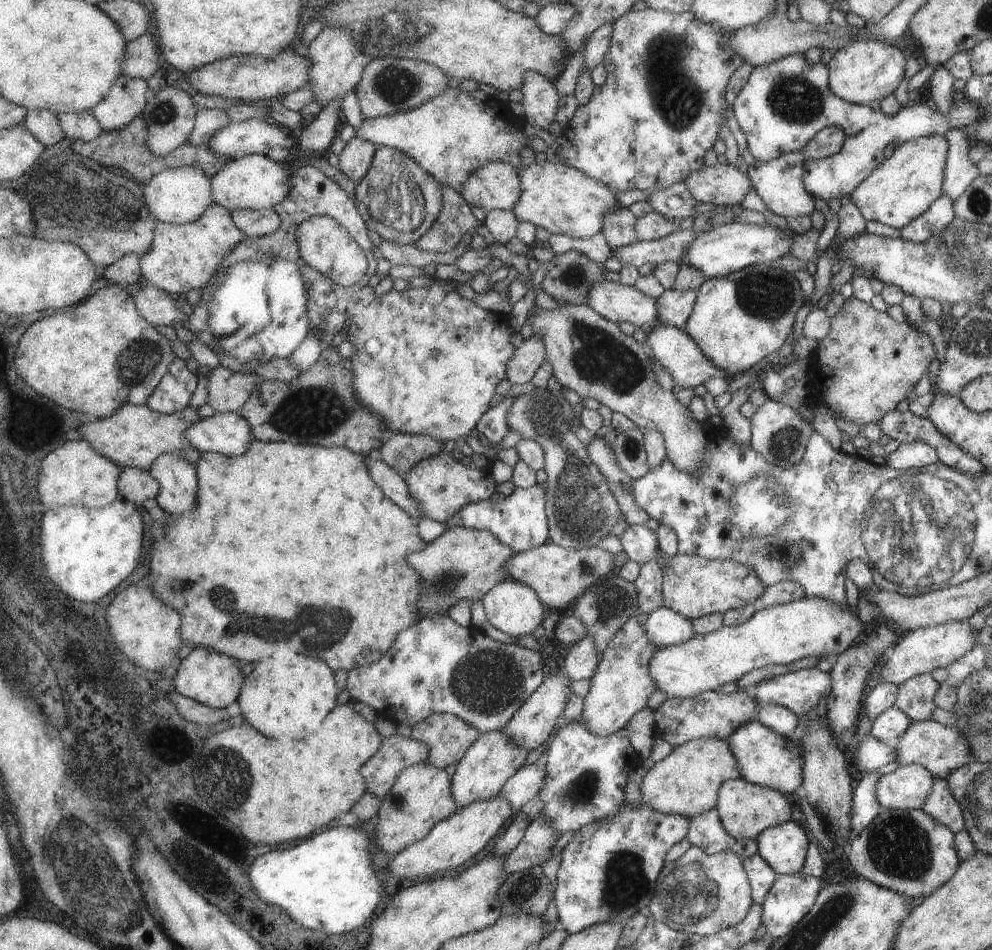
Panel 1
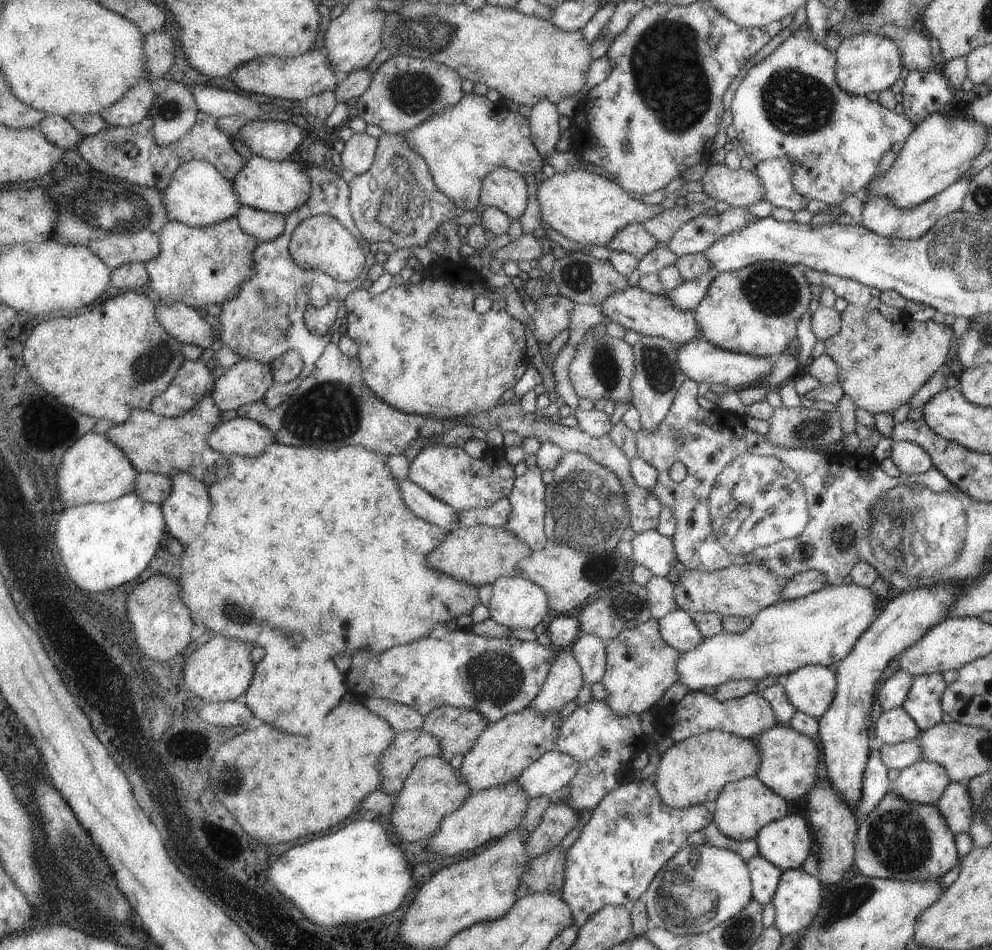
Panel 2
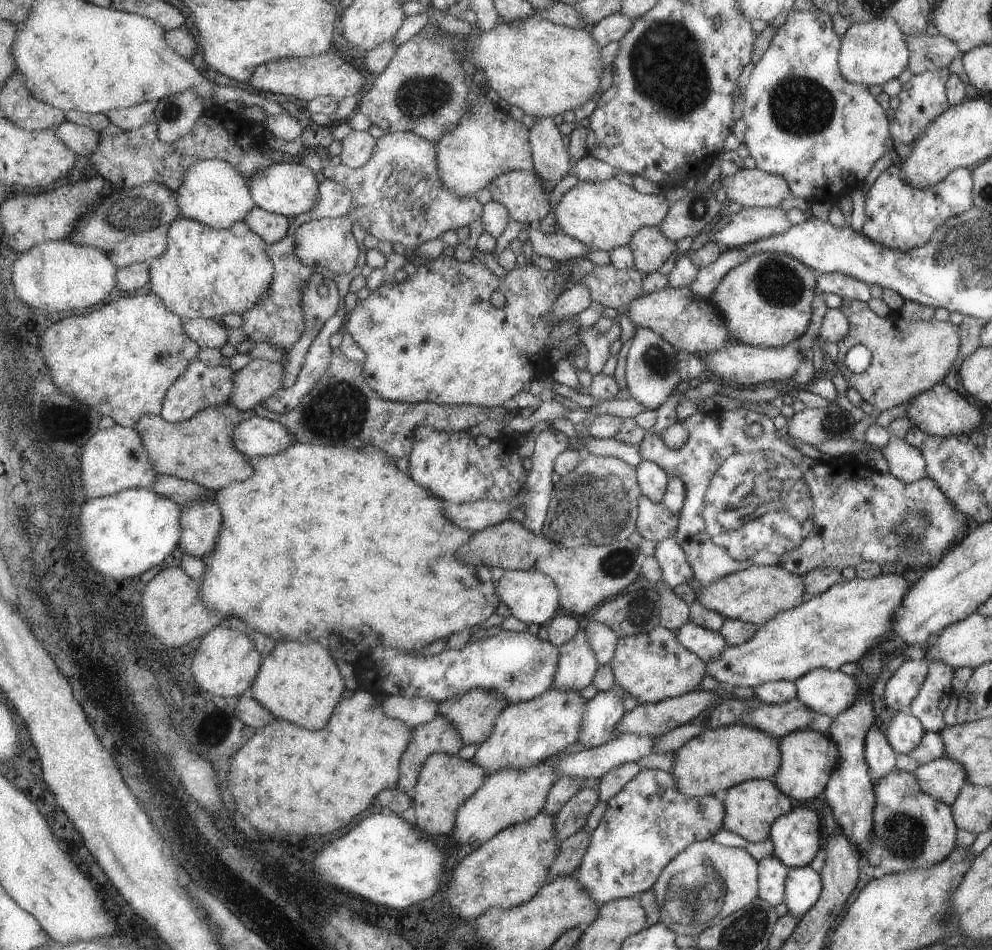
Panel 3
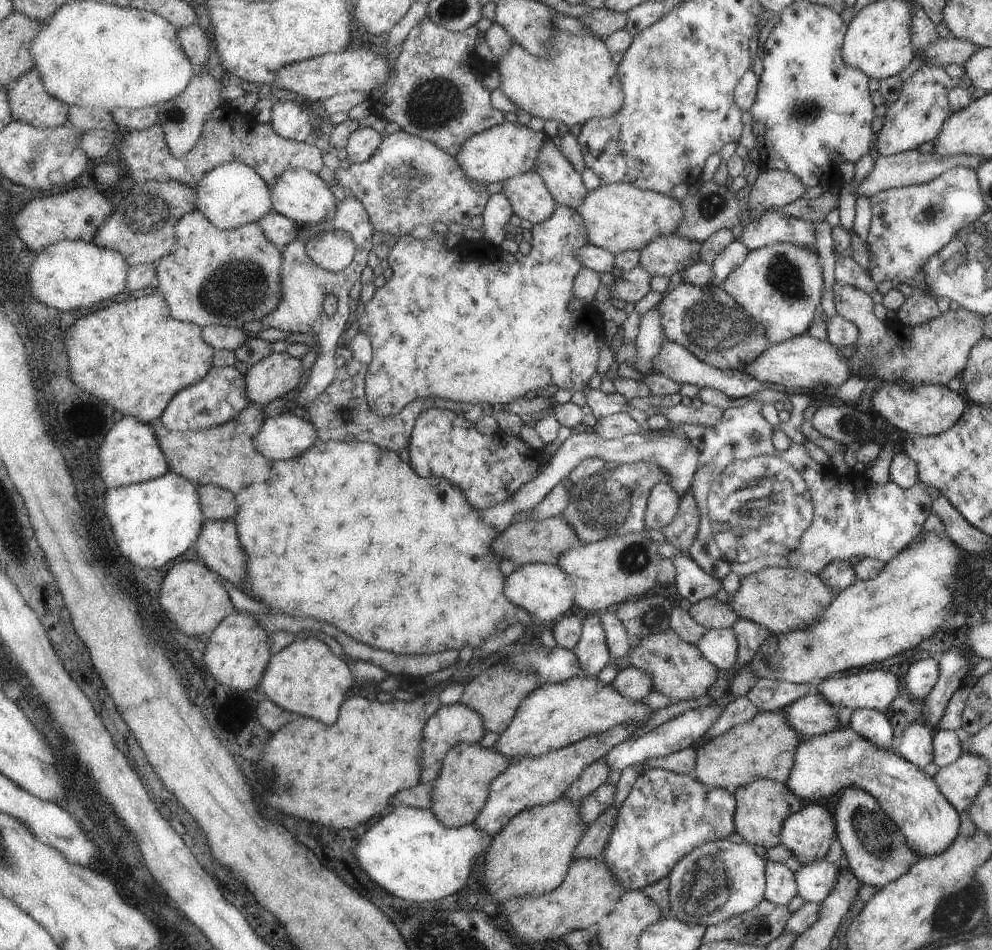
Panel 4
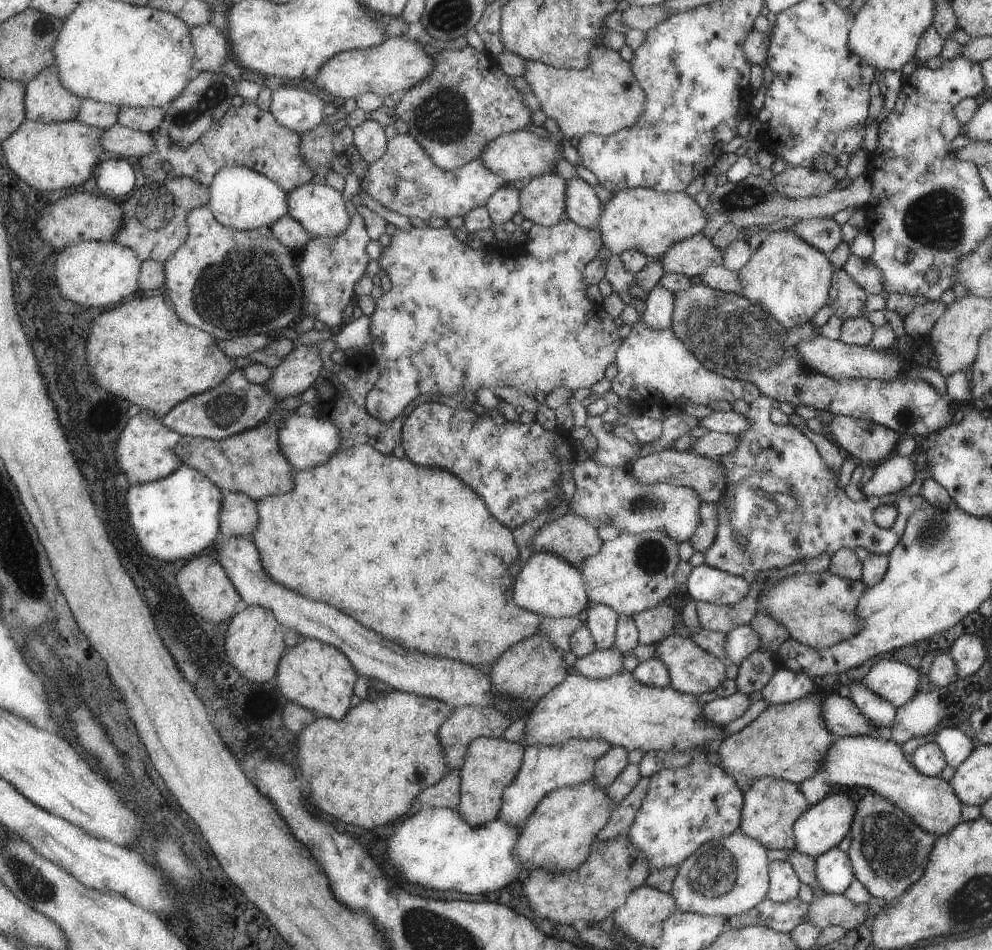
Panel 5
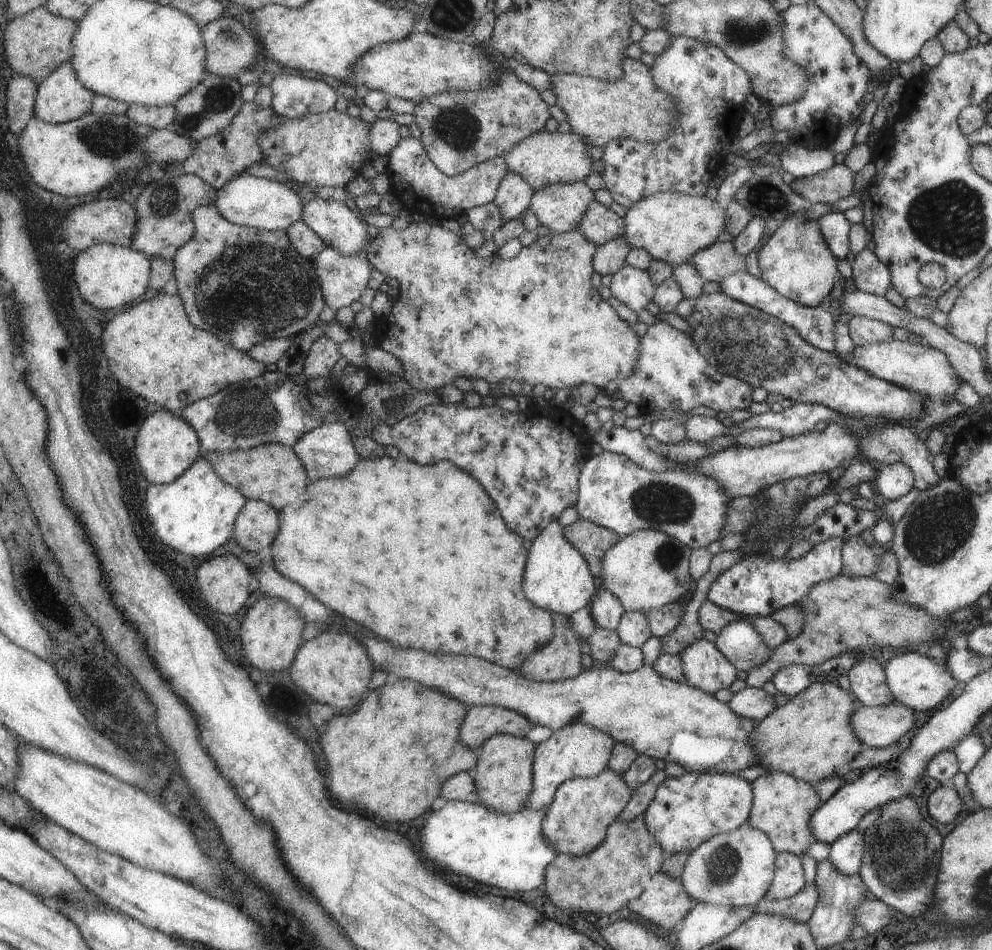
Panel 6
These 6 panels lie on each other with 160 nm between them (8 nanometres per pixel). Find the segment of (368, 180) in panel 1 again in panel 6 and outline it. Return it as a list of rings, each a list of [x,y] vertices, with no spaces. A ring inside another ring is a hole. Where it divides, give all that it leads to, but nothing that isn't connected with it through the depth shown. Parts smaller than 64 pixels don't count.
[[[412,136],[402,138],[389,155],[386,173],[391,181],[392,194],[399,198],[405,209],[417,218],[438,219],[458,218],[472,208],[483,206],[496,199],[498,188],[508,174],[505,157],[495,157],[467,172],[449,176],[429,156],[424,141]]]

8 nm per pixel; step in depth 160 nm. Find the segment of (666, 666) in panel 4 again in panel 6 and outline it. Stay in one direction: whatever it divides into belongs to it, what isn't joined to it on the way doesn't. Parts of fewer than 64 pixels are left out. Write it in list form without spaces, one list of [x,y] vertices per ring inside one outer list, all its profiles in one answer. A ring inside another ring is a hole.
[[[701,638],[678,654],[683,661],[684,682],[713,695],[733,682],[733,664],[715,644]]]

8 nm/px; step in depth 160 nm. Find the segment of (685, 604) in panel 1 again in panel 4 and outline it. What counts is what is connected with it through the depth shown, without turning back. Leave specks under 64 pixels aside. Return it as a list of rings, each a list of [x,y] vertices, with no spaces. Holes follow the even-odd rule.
[[[768,567],[741,577],[739,588],[729,596],[727,604],[739,619],[759,624],[769,632],[781,633],[813,624],[813,620],[832,603],[836,592],[829,589],[817,573],[800,572],[794,567]]]

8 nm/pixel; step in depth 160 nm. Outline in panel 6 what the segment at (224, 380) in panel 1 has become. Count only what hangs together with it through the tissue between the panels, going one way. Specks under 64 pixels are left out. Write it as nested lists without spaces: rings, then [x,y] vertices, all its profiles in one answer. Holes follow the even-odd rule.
[[[326,335],[315,341],[315,344],[308,352],[305,361],[305,368],[302,381],[305,378],[319,378],[319,376],[329,376],[337,362],[341,360],[342,352],[340,344],[331,340]]]

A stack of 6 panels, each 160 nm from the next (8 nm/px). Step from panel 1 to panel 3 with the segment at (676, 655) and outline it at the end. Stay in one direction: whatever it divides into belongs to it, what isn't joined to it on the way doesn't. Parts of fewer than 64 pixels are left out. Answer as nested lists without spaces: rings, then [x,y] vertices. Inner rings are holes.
[[[879,574],[871,579],[855,577],[847,582],[840,580],[822,594],[797,604],[797,607],[777,612],[773,619],[765,620],[765,624],[757,627],[749,640],[733,647],[724,644],[717,658],[704,662],[705,674],[716,683],[729,685],[731,688],[753,688],[769,681],[795,681],[813,668],[838,670],[845,663],[855,663],[869,651],[869,648],[874,648],[881,639],[889,636],[893,612],[901,607],[901,600],[913,581],[915,578],[903,578],[897,574]]]

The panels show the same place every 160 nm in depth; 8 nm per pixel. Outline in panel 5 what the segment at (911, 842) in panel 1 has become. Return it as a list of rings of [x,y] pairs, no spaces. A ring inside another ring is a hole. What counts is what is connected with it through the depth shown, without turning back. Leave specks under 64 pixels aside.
[[[856,735],[837,737],[832,747],[825,752],[824,759],[821,760],[820,768],[813,772],[809,779],[799,782],[799,790],[807,798],[809,805],[816,804],[827,797],[829,789],[833,786],[839,788],[866,788],[868,792],[881,796],[883,800],[891,802],[893,806],[901,810],[909,818],[915,822],[917,828],[923,829],[929,834],[935,836],[947,835],[952,828],[955,828],[959,822],[959,808],[961,808],[960,798],[953,792],[952,786],[938,777],[927,777],[917,772],[911,762],[904,758],[901,748],[891,742],[891,740],[883,740],[880,737]]]

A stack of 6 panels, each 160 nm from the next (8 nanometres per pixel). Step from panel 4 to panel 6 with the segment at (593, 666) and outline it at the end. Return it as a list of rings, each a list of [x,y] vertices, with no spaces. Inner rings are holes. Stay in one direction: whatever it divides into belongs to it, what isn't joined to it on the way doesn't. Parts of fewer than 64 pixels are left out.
[[[607,589],[595,592],[589,602],[590,613],[597,628],[615,631],[619,626],[620,616],[624,614],[624,605]]]

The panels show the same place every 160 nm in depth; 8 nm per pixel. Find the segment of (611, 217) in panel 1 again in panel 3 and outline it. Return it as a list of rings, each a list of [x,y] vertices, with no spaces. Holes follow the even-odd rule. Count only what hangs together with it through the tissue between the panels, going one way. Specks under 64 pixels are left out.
[[[643,227],[626,245],[634,258],[634,269],[643,274],[658,271],[675,252],[676,246],[661,234],[657,227]]]

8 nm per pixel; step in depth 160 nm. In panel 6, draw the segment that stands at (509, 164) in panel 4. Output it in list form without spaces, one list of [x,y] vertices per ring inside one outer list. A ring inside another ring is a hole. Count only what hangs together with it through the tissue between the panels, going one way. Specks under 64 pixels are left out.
[[[558,131],[533,133],[505,154],[509,172],[521,173],[536,191],[553,183],[579,183],[591,172],[592,158],[587,155],[590,144],[578,134]]]

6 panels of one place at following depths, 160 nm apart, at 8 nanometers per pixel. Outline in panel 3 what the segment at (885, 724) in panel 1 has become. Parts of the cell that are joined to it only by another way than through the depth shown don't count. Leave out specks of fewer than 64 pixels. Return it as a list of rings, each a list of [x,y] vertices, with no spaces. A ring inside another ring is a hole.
[[[902,710],[891,716],[891,722],[884,729],[885,740],[896,755],[907,755],[921,740],[924,730],[920,721]]]

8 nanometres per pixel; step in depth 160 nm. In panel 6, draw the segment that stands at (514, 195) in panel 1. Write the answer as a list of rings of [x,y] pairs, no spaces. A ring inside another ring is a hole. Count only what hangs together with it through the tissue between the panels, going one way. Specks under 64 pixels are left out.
[[[584,182],[553,183],[534,191],[528,209],[551,233],[564,233],[577,230],[591,201],[593,191]]]

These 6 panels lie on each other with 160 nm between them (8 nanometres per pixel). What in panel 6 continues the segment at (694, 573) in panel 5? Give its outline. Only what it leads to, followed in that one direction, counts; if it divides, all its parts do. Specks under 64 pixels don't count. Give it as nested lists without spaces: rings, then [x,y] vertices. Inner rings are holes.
[[[833,537],[817,543],[805,556],[797,559],[788,560],[783,556],[773,560],[771,551],[761,555],[745,555],[717,575],[708,588],[706,600],[750,620],[771,617],[780,608],[799,604],[817,583],[831,580],[842,572],[841,549],[841,539]]]

